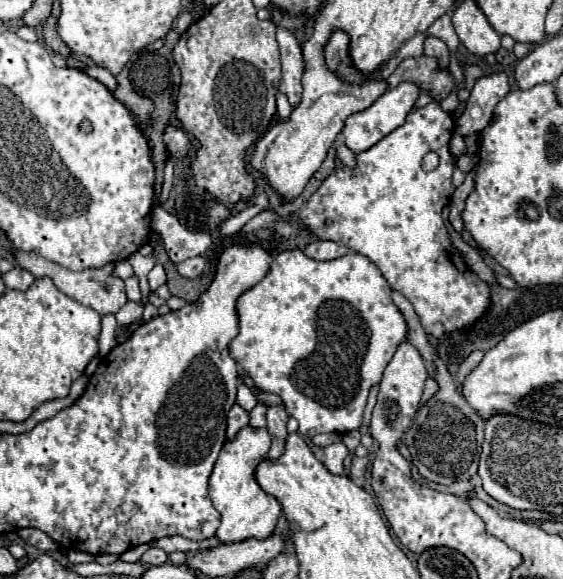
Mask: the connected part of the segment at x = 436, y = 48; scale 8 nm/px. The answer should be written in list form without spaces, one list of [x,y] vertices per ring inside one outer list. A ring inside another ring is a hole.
[[[427,35],[427,39],[425,39],[425,53],[435,57],[435,59],[439,59],[441,69],[449,67],[449,49],[447,49],[447,45],[441,39],[437,39],[433,35]]]

